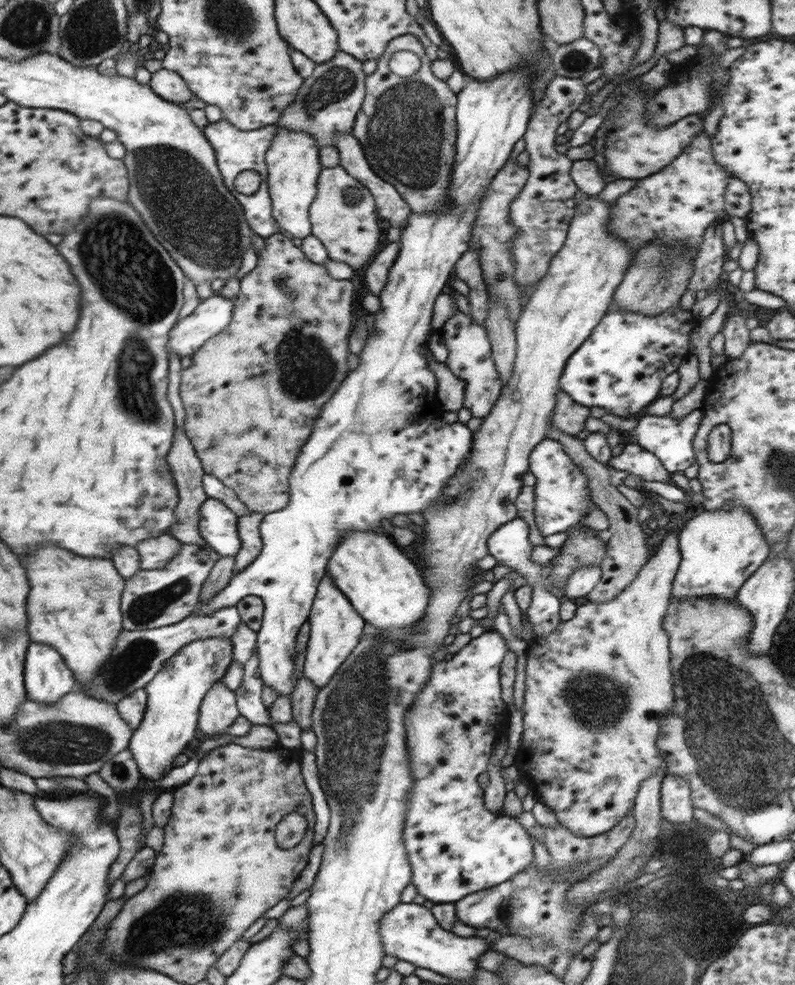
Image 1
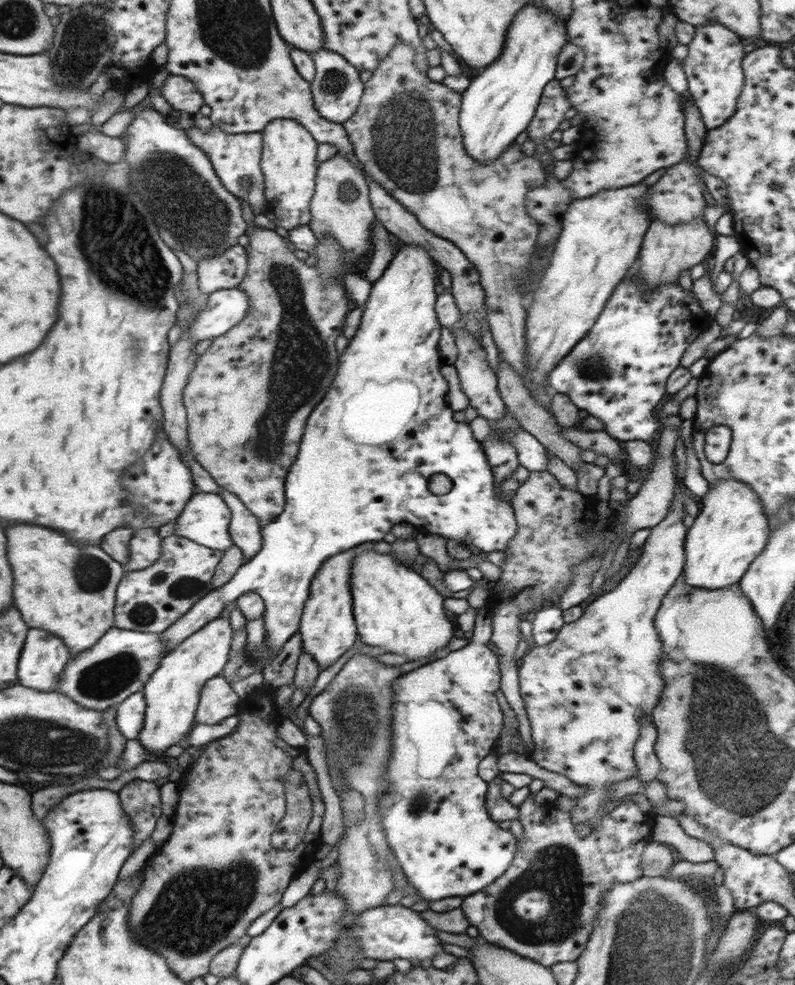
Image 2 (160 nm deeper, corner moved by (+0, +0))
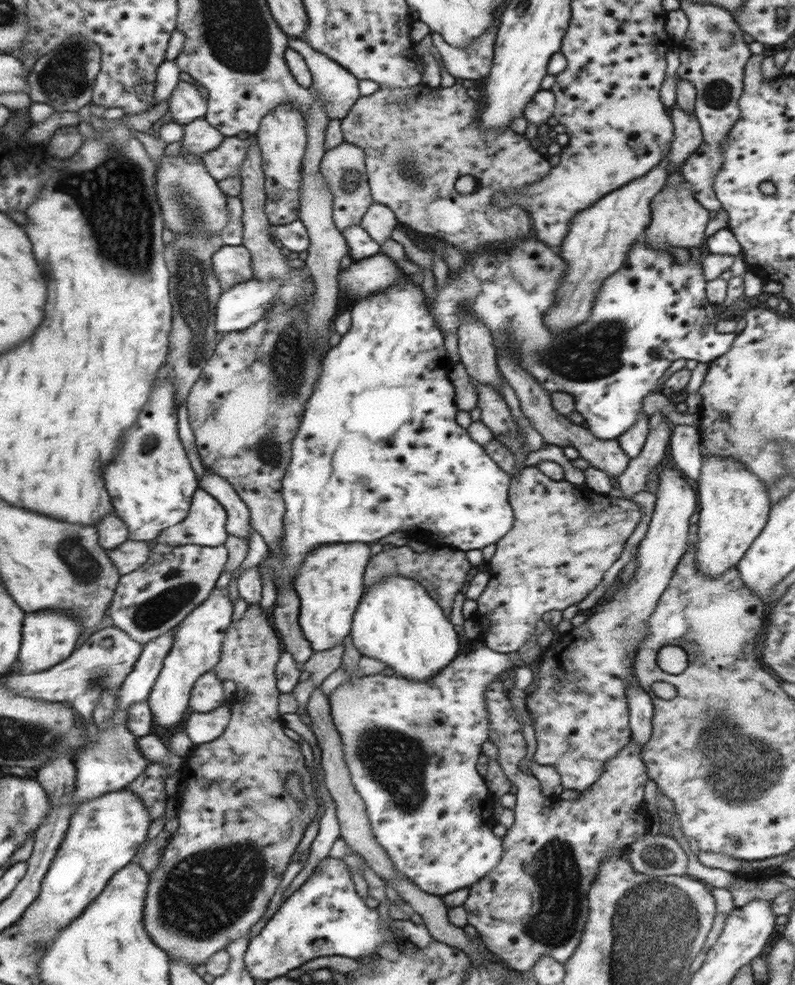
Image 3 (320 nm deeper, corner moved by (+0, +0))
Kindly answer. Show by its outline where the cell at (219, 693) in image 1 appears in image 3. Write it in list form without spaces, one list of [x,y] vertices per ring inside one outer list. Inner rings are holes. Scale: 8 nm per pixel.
[[[214,671],[204,673],[191,690],[189,707],[193,712],[210,712],[219,706],[228,704],[231,701],[224,697],[223,681],[215,675]]]

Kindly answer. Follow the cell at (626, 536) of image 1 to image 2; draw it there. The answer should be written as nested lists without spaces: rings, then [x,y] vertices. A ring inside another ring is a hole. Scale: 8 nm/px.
[[[501,356],[496,374],[500,397],[507,406],[507,410],[515,416],[522,429],[535,436],[540,444],[543,444],[554,456],[561,458],[571,469],[576,470],[586,463],[580,456],[582,448],[565,439],[565,436],[561,433],[562,427],[556,422],[554,416],[531,396],[528,389],[524,386],[523,379]]]

